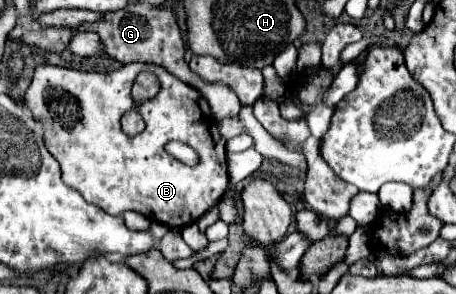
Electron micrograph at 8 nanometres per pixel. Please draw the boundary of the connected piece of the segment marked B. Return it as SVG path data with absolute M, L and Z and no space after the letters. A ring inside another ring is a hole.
M128 63L120 69L106 73L76 71L68 67L38 65L28 91L24 93L24 107L30 109L32 117L44 125L44 145L50 155L60 163L62 181L88 201L102 207L108 215L122 215L122 211L138 211L150 221L168 227L186 227L196 223L208 209L212 209L228 187L228 163L226 163L226 141L218 131L218 121L208 107L208 101L190 85L182 83L164 67L152 67L152 63ZM140 71L152 71L160 79L160 91L156 97L136 103L130 95L132 83ZM130 109L136 109L144 123L144 135L126 135L120 127L120 119ZM170 141L180 141L190 145L198 153L198 165L188 167L174 159L164 147Z

